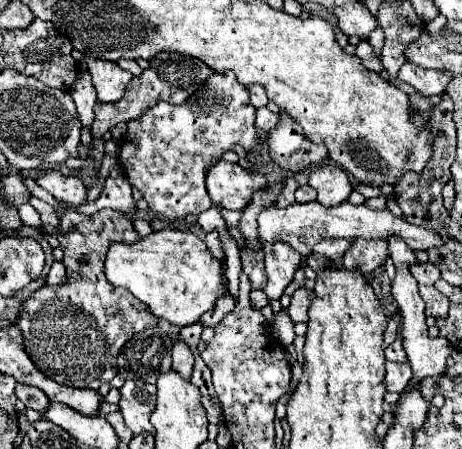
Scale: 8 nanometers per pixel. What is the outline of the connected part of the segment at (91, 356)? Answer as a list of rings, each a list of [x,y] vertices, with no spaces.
[[[68,207],[60,219],[58,225],[58,241],[64,251],[64,265],[66,265],[66,285],[44,285],[36,293],[32,293],[18,315],[18,327],[24,337],[24,349],[28,357],[34,361],[34,365],[52,381],[68,387],[80,387],[80,389],[98,389],[102,383],[108,383],[114,379],[118,367],[116,357],[126,341],[130,341],[136,333],[156,327],[158,319],[150,313],[150,309],[140,303],[130,291],[112,287],[104,277],[104,261],[108,247],[112,243],[136,243],[140,241],[138,233],[134,231],[132,221],[114,209],[102,209],[94,215],[82,215],[74,207]]]

